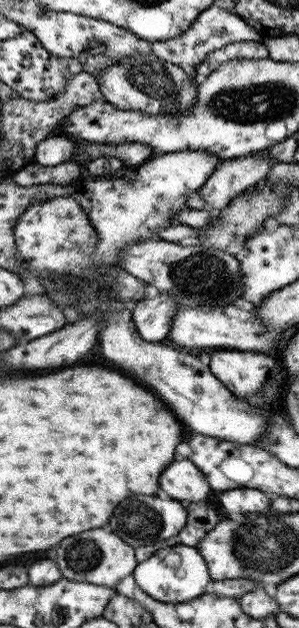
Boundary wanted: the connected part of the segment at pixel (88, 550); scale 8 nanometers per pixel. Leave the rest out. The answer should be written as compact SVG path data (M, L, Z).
M90 529L74 537L66 537L56 549L56 563L63 578L75 582L88 582L109 588L116 587L120 580L134 572L137 567L135 548L106 529Z

